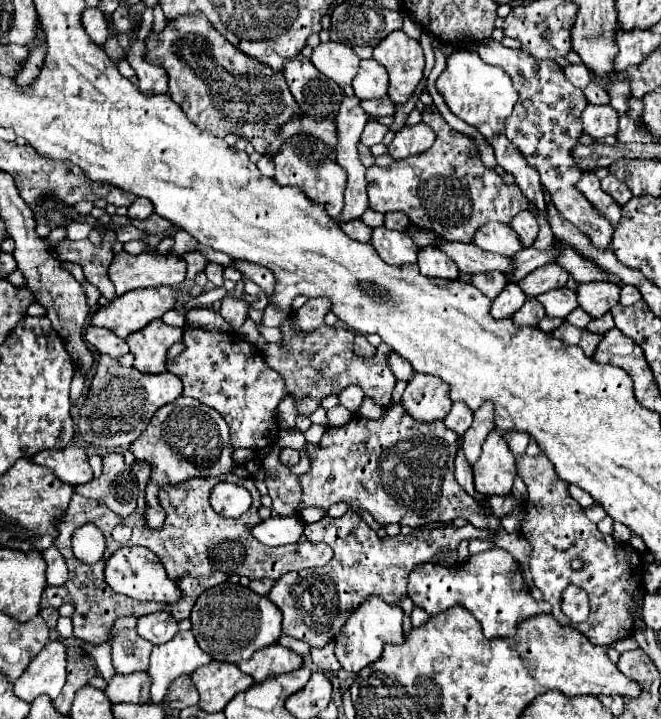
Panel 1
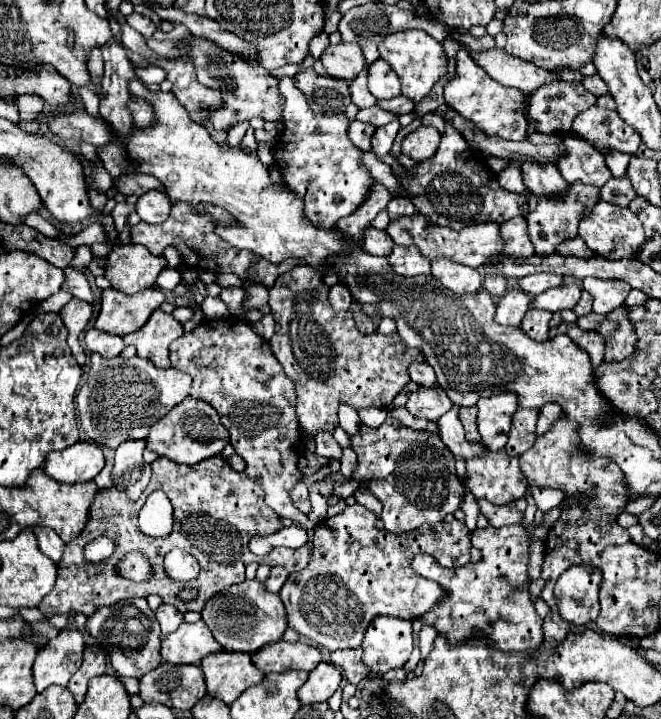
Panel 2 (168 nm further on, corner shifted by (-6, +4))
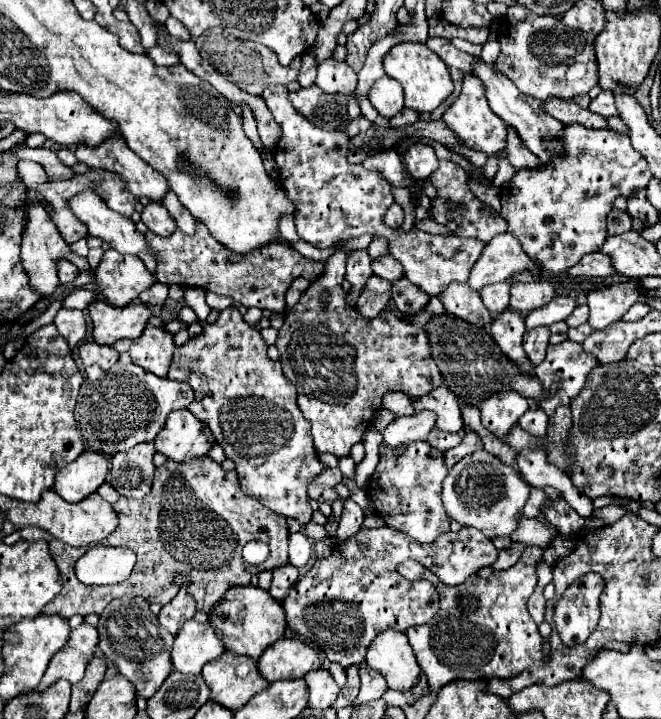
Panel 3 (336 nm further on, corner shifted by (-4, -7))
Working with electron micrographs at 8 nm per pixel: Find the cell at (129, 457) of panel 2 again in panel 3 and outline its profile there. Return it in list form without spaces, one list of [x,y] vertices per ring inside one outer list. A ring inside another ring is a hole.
[[[144,442],[136,444],[130,452],[118,452],[116,456],[112,456],[110,482],[112,486],[116,486],[120,496],[144,498],[150,492],[154,478],[154,464],[152,464],[154,454],[156,454],[154,444]]]

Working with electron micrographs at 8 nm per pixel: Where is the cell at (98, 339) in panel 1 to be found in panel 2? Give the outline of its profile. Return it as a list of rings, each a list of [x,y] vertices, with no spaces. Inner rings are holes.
[[[98,329],[86,331],[86,347],[92,353],[100,353],[102,357],[118,357],[124,349],[124,341],[118,335],[108,335]]]

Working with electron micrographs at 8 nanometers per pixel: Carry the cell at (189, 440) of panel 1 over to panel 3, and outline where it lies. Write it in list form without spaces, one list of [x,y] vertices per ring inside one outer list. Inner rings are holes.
[[[176,410],[168,416],[166,426],[156,436],[156,452],[174,462],[194,462],[212,450],[216,444],[210,428],[200,422],[190,410]]]

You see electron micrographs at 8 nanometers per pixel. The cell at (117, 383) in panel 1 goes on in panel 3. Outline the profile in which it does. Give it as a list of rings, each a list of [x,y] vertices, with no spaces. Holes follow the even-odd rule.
[[[116,364],[110,370],[88,366],[74,416],[88,448],[112,456],[118,452],[128,452],[140,442],[152,442],[164,428],[168,414],[186,408],[192,400],[194,392],[188,384],[152,376],[152,372],[136,364]]]

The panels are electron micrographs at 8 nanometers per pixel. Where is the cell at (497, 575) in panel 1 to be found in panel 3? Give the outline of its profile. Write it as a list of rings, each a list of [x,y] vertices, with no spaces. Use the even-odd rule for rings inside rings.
[[[528,546],[520,560],[508,568],[494,572],[490,578],[466,580],[458,586],[442,584],[434,572],[420,562],[404,562],[398,572],[406,580],[430,580],[440,592],[438,614],[422,626],[408,628],[406,636],[424,670],[432,692],[456,678],[510,678],[530,666],[542,666],[542,636],[526,610],[526,602],[536,586],[536,562],[544,548]]]

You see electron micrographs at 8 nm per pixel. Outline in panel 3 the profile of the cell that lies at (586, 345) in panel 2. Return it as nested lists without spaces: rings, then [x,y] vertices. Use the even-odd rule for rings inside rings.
[[[564,340],[564,342],[560,342],[560,344],[556,344],[556,346],[550,346],[544,362],[534,368],[534,374],[542,380],[542,384],[544,384],[546,390],[550,388],[552,382],[558,382],[558,384],[560,384],[560,390],[558,390],[552,398],[542,400],[542,402],[540,402],[540,408],[552,418],[558,406],[570,404],[570,402],[580,394],[580,390],[584,388],[584,382],[586,382],[588,374],[590,374],[592,368],[596,368],[596,366],[598,366],[598,360],[596,360],[592,354],[588,354],[588,352],[582,348],[582,344],[578,344],[578,342]]]

